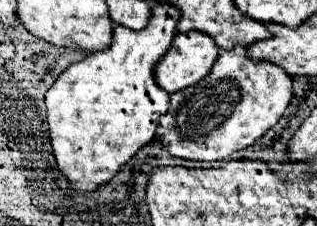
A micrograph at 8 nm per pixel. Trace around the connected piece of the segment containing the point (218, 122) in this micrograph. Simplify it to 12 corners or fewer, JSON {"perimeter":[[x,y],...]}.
{"perimeter":[[244,46],[170,94],[172,156],[228,158],[282,118],[292,78]]}

